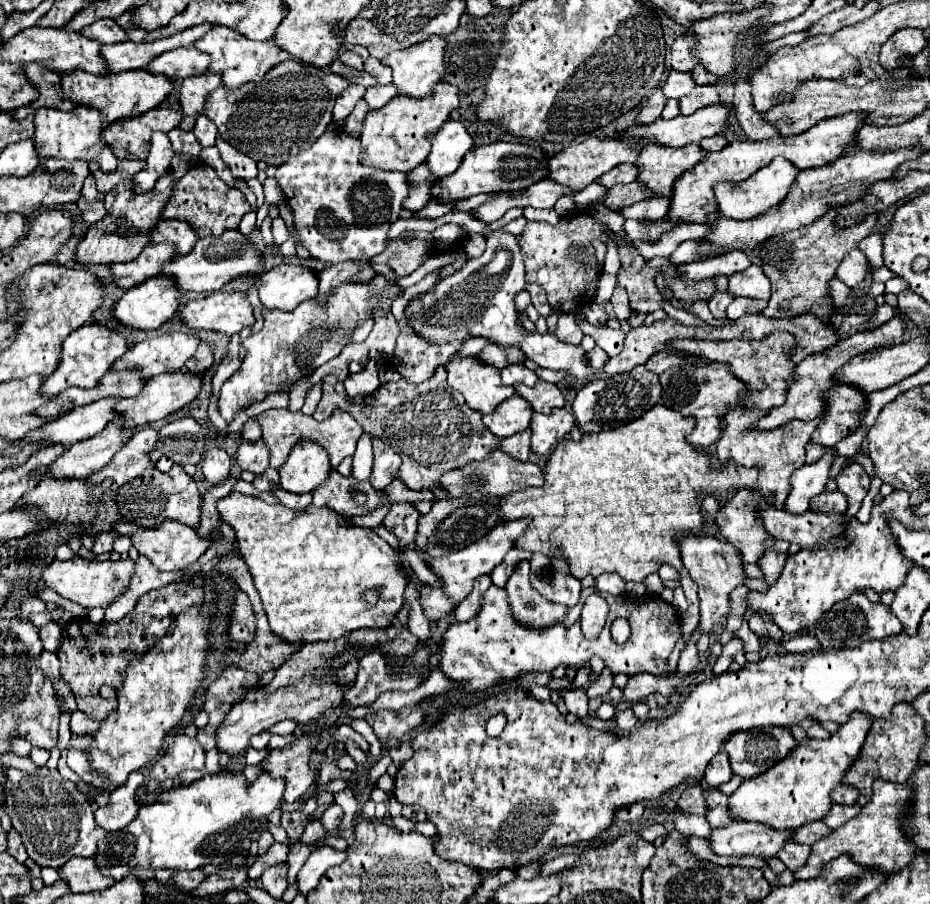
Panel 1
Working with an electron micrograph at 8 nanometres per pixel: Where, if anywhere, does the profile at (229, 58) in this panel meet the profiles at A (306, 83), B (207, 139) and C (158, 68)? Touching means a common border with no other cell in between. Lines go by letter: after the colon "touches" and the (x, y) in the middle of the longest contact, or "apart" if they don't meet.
A: touches (255, 81)
B: apart
C: touches (204, 53)

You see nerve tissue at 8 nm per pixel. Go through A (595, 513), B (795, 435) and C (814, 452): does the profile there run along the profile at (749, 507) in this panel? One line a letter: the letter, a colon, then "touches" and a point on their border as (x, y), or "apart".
A: touches (736, 491)
B: touches (761, 494)
C: apart

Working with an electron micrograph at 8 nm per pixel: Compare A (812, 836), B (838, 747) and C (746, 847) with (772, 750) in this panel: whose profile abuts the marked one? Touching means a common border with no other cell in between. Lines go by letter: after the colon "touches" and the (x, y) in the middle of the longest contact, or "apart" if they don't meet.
A: apart
B: touches (772, 766)
C: apart

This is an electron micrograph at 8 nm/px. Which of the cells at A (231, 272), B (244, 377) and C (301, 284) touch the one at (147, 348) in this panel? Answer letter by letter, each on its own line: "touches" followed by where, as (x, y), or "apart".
A: apart
B: apart
C: apart

